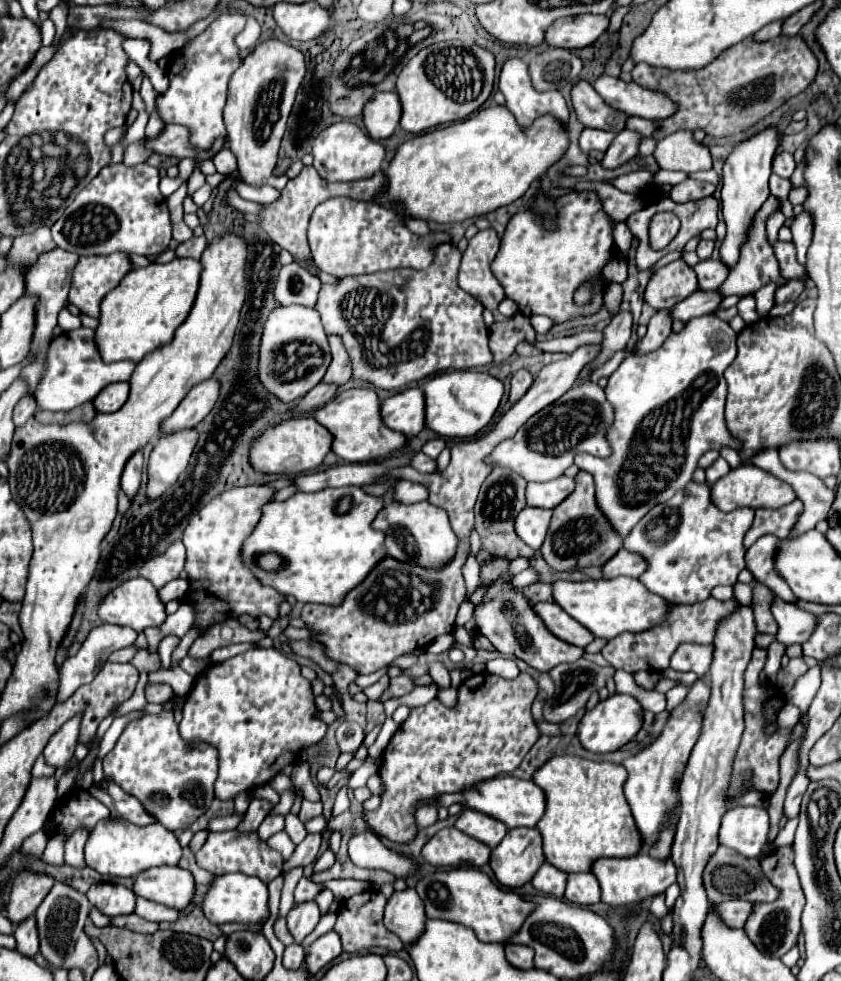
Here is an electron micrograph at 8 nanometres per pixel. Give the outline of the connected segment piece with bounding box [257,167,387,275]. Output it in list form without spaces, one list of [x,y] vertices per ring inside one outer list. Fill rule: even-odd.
[[[303,167],[303,171],[295,179],[289,179],[289,183],[285,185],[285,189],[281,191],[277,201],[263,205],[263,209],[259,211],[257,223],[263,227],[263,231],[269,235],[269,239],[273,239],[281,249],[285,249],[293,255],[293,261],[297,261],[301,267],[305,267],[311,275],[317,275],[317,269],[315,269],[315,263],[313,263],[311,251],[309,251],[309,241],[307,241],[307,225],[309,225],[313,209],[319,203],[323,203],[325,199],[339,197],[339,195],[353,197],[359,201],[373,201],[377,197],[377,193],[383,191],[385,187],[387,187],[385,171],[379,171],[377,175],[373,175],[369,179],[361,179],[361,181],[329,183],[317,175],[315,167]]]

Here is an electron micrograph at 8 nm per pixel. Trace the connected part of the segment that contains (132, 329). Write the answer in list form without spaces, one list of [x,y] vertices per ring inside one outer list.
[[[173,259],[171,263],[151,263],[149,267],[127,273],[117,291],[111,291],[101,301],[95,343],[103,361],[129,359],[139,363],[153,349],[169,343],[195,303],[201,271],[203,267],[195,259]]]

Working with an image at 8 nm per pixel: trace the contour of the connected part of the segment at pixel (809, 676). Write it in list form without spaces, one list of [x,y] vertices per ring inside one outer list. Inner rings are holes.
[[[813,667],[795,681],[795,687],[787,693],[787,701],[797,705],[801,711],[807,711],[813,697],[819,691],[819,685],[821,685],[821,671]]]

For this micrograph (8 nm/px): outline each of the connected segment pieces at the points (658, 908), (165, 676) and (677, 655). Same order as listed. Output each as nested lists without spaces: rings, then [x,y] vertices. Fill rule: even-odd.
[[[661,893],[661,895],[655,895],[655,897],[651,899],[651,905],[649,905],[649,911],[651,911],[651,913],[653,913],[653,915],[655,915],[655,917],[659,920],[663,919],[663,917],[667,915],[669,910],[667,911],[667,905],[665,905],[665,893]]]
[[[179,667],[173,673],[149,673],[149,683],[167,683],[173,687],[173,691],[179,697],[183,697],[189,693],[189,687],[193,685],[193,677]]]
[[[681,643],[671,657],[671,669],[679,673],[693,671],[699,677],[703,677],[707,675],[711,661],[713,661],[713,645]]]

